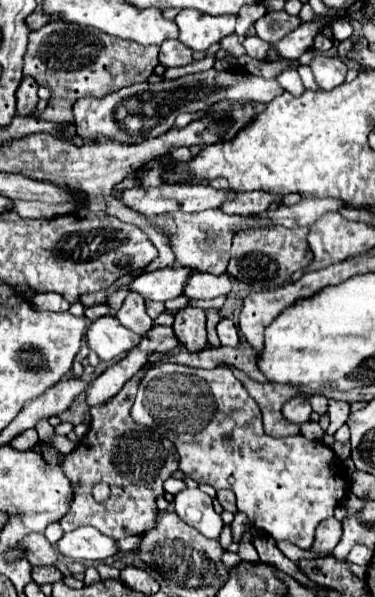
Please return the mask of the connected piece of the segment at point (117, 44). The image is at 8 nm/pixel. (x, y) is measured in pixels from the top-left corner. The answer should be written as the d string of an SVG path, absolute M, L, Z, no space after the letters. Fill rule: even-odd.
M48 22L40 30L32 30L28 36L28 52L24 60L32 60L32 70L58 70L58 78L68 78L68 86L62 86L54 90L54 98L48 102L48 108L44 112L36 110L32 116L38 120L46 122L56 122L56 124L72 124L72 104L82 98L82 96L106 96L110 92L116 92L128 84L144 82L154 68L158 66L158 46L142 46L136 44L134 40L120 40L116 36L108 36L106 32L100 32L96 28L84 28L78 24L64 24L64 22ZM30 44L56 44L48 48L40 48L40 52L30 54Z

